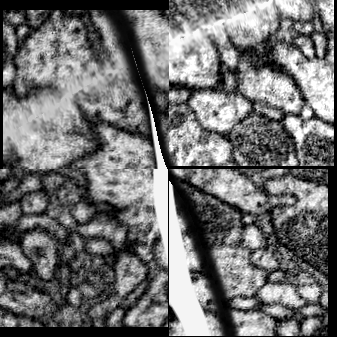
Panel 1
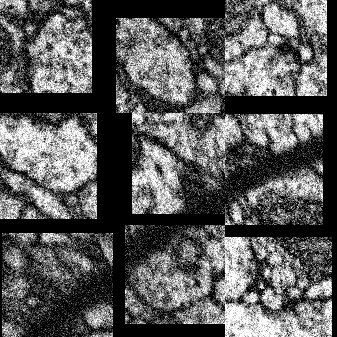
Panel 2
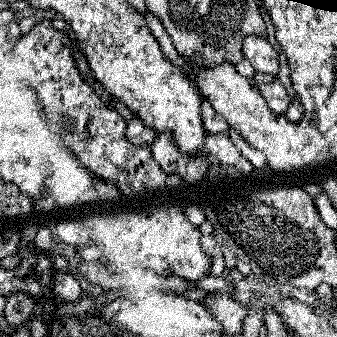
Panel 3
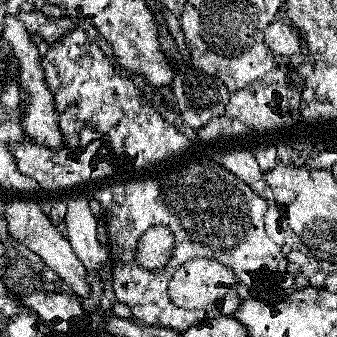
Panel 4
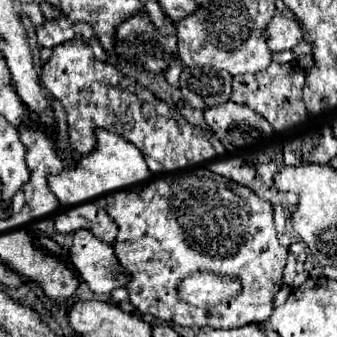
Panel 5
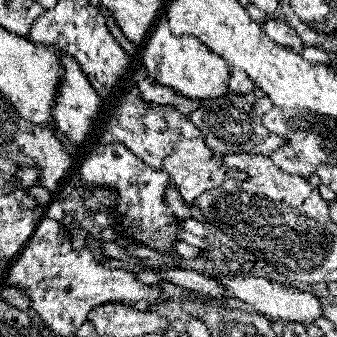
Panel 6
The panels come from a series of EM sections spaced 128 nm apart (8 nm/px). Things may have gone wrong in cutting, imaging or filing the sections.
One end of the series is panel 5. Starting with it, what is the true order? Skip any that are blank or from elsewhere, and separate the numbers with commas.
5, 4, 2, 1, 3, 6

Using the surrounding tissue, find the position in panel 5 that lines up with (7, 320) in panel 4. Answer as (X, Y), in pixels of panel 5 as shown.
(8, 328)

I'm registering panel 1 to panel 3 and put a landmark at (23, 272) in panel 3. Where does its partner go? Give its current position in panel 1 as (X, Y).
(48, 259)

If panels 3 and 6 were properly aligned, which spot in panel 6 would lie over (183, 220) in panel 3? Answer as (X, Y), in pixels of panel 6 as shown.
(194, 222)

